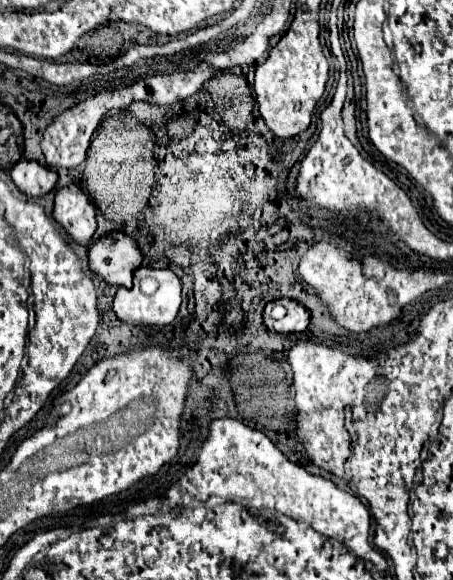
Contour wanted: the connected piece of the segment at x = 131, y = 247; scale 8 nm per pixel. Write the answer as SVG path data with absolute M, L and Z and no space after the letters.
M110 232L88 250L90 270L96 270L108 284L130 286L132 272L142 264L138 242L124 232Z

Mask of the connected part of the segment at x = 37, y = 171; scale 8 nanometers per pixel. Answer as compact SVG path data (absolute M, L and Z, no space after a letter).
M18 160L12 166L12 180L24 194L36 198L54 190L58 174L34 160Z

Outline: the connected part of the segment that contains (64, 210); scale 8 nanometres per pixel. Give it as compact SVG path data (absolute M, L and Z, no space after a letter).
M68 184L56 192L54 218L80 244L90 242L96 232L96 206L78 184Z

